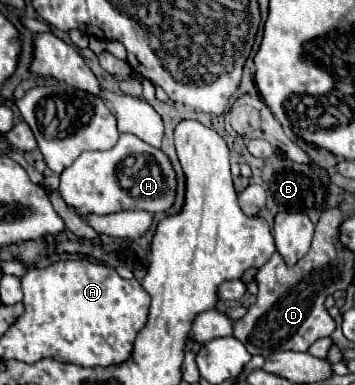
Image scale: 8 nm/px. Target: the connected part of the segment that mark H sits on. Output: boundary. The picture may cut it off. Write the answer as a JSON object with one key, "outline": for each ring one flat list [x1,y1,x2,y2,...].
{"outline":[[120,134,118,144,106,152,82,152,72,166,60,174,60,194,80,214,112,214,120,210,164,212,176,200,176,172,170,158,132,134]]}

